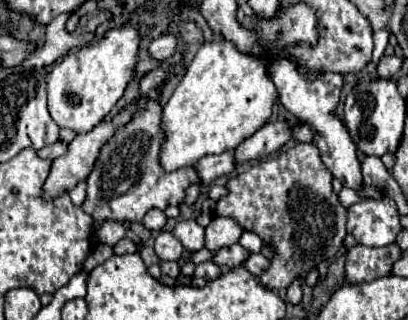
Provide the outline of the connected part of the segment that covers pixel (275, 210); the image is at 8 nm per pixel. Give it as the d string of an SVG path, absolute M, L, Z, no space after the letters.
M294 144L288 150L282 150L278 156L268 156L254 164L250 170L236 174L226 184L230 194L218 200L218 216L230 216L240 222L244 230L254 230L260 238L272 238L276 256L272 258L270 268L260 276L260 282L270 290L288 288L296 276L306 276L322 260L336 254L346 236L346 208L338 202L338 194L332 190L332 174L324 168L320 152L314 144Z

